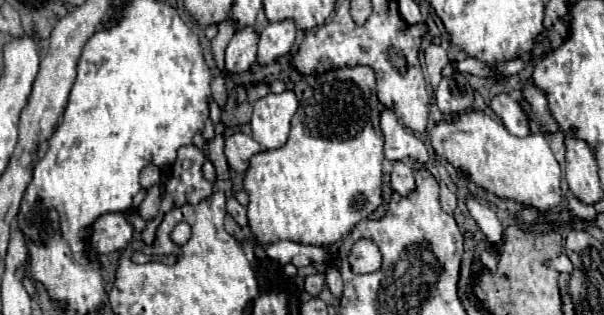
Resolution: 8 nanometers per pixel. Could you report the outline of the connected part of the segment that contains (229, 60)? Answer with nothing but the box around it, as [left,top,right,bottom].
[225,27,257,73]

